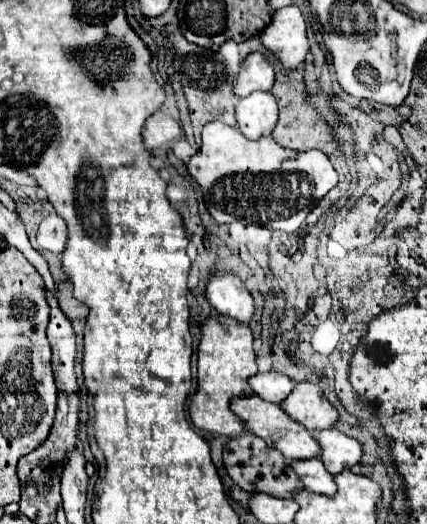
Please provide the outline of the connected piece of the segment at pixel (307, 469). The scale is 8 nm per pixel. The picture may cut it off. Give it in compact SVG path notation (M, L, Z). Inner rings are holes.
M317 457L305 461L287 461L287 465L295 471L295 475L299 475L299 481L307 491L335 495L337 485L333 481L333 475L323 467L323 463Z

